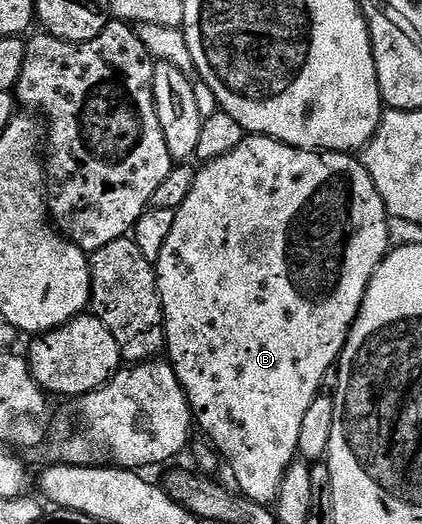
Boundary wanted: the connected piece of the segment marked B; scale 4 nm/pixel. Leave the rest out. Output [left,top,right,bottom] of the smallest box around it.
[155,134,392,504]

